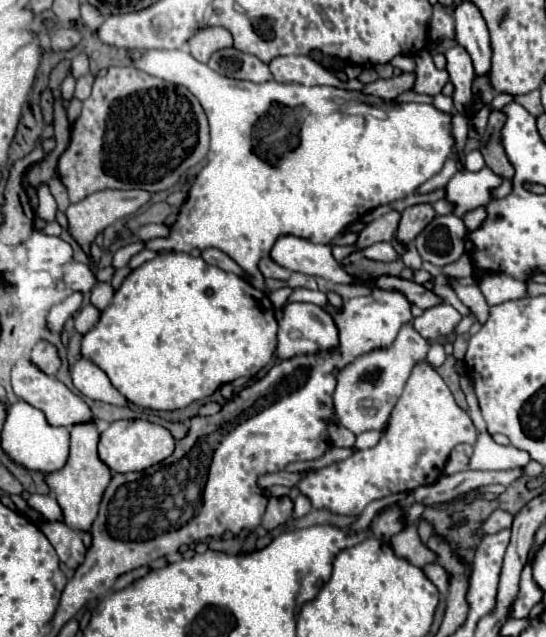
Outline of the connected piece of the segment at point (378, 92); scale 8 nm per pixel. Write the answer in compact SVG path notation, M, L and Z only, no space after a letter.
M400 74L400 76L394 76L390 80L376 80L368 86L364 86L362 92L378 96L382 100L394 100L400 92L410 90L412 84L414 84L414 74Z

